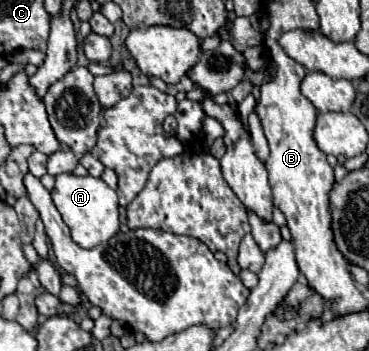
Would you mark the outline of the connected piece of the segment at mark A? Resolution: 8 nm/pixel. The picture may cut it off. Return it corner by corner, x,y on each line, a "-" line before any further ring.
62,173
56,177
56,187
52,191
52,199
54,199
54,205
60,211
64,223
70,227
72,239
84,249
92,249
100,243
106,243
120,229
118,195
102,179
96,179
90,175
76,177
72,173

